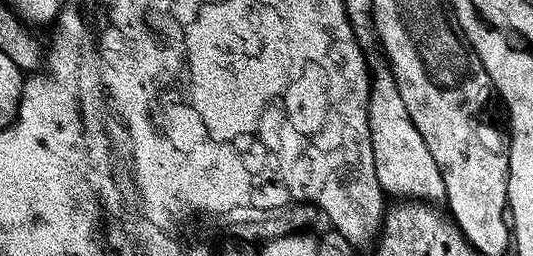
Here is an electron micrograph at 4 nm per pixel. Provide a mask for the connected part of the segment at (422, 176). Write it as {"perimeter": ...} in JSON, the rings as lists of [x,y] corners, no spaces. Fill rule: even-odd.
{"perimeter":[[[388,84],[381,90],[371,91],[368,100],[368,138],[372,142],[376,179],[381,190],[389,195],[400,194],[396,196],[404,200],[429,200],[434,204],[444,198],[444,181],[438,164],[434,164],[434,156],[430,156],[418,128],[412,122],[406,100],[395,85]]]}

